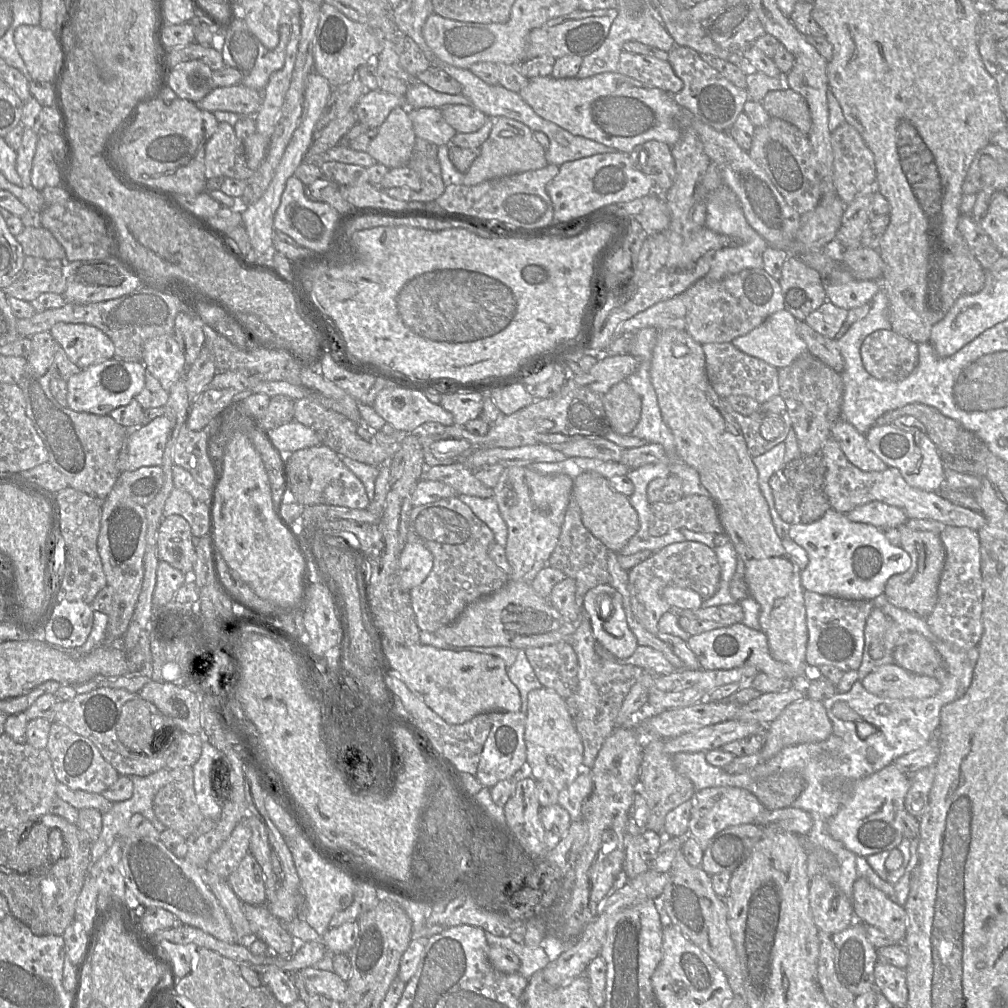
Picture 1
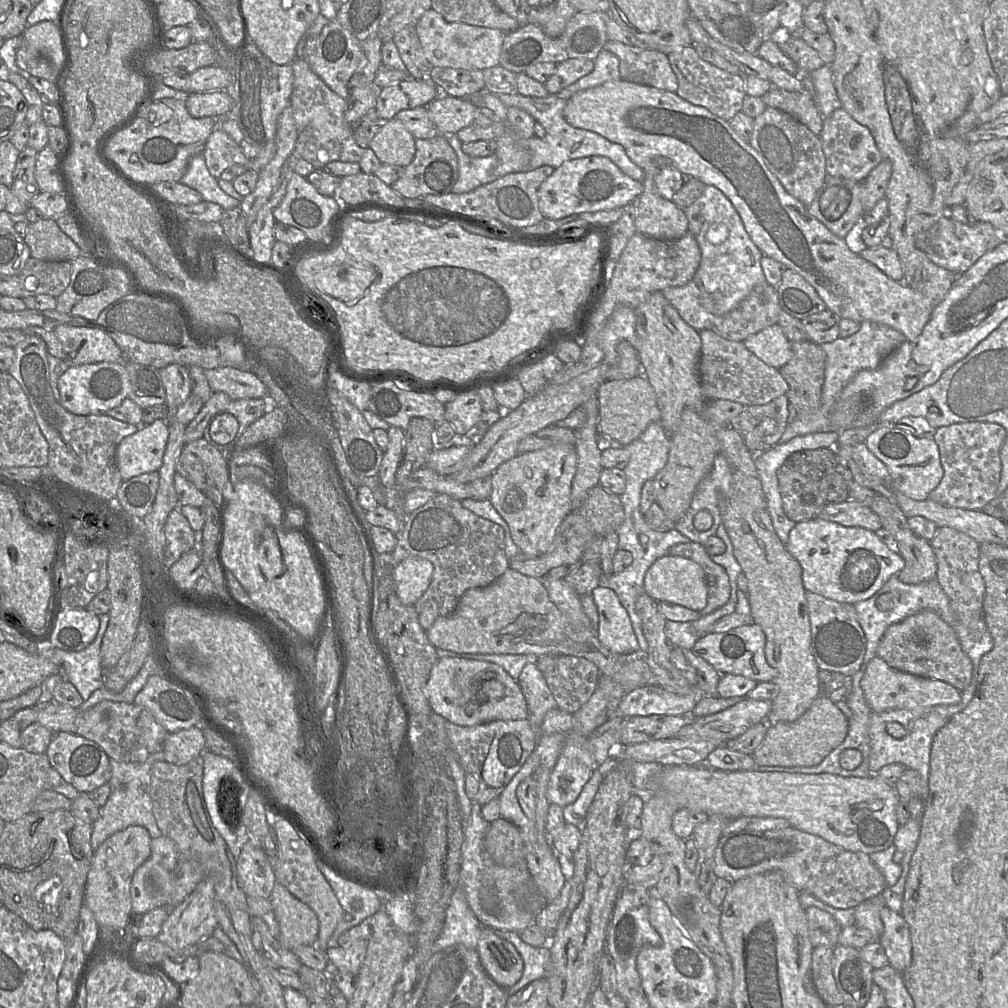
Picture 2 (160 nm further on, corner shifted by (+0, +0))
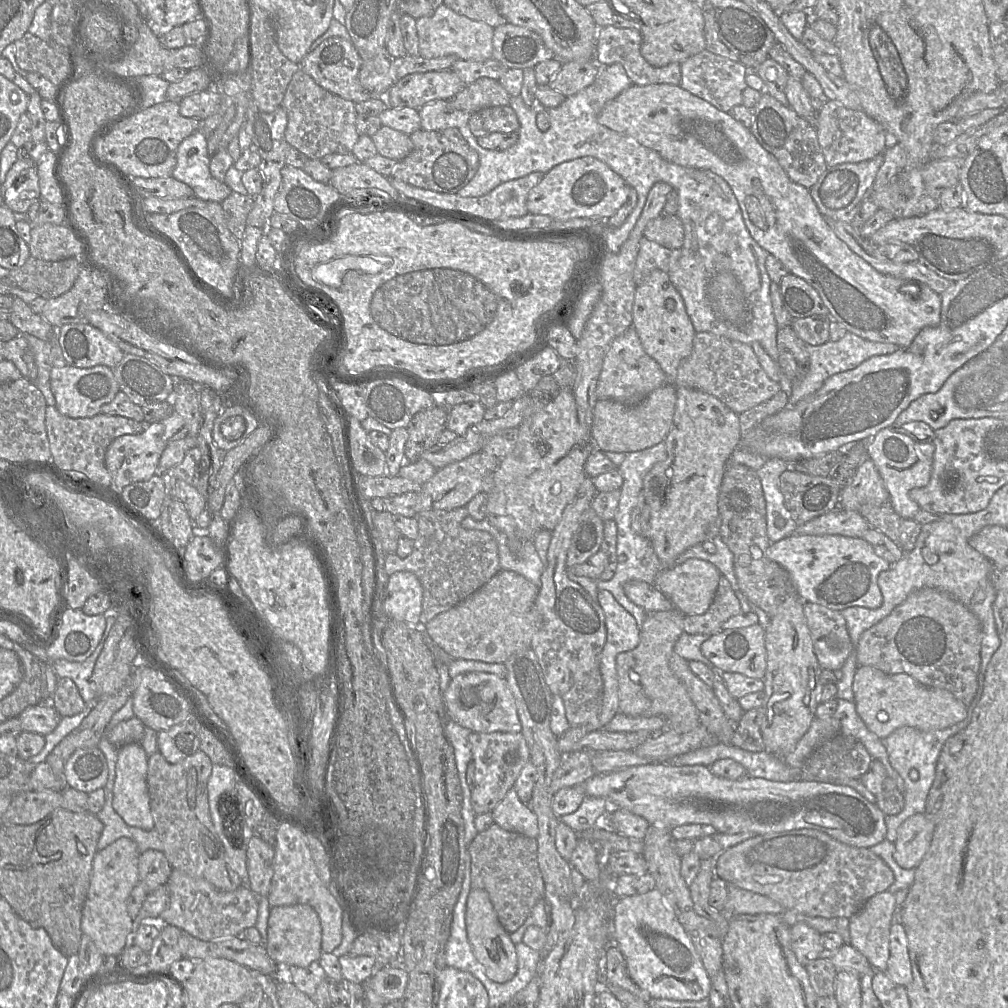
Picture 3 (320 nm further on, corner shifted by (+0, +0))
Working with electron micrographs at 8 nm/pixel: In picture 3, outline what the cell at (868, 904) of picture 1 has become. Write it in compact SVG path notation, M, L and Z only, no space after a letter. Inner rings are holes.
M899 920L892 923L889 938L889 958L886 973L892 982L906 988L913 979L912 967L908 953L906 930Z

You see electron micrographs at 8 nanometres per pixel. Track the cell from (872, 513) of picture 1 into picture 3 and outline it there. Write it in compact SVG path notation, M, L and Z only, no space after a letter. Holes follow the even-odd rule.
M836 508L797 527L797 535L842 535L862 538L870 528L865 518L858 512Z

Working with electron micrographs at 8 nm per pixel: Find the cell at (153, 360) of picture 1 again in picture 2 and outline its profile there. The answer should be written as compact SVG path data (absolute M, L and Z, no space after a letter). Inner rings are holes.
M169 364L159 372L166 391L166 404L176 409L192 393L189 369L181 364Z

